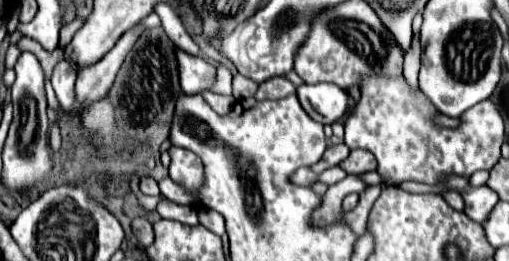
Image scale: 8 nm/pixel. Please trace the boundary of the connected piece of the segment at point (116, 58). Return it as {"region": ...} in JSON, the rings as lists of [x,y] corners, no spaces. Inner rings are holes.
{"region":[[[135,26],[129,32],[125,32],[119,42],[113,46],[113,50],[107,52],[107,56],[103,56],[97,64],[87,66],[79,72],[77,76],[77,84],[75,84],[75,92],[77,92],[77,106],[79,110],[83,106],[87,106],[93,100],[99,100],[107,94],[107,90],[111,88],[127,52],[133,48],[135,40],[139,38],[139,34],[143,32],[143,26]]]}

